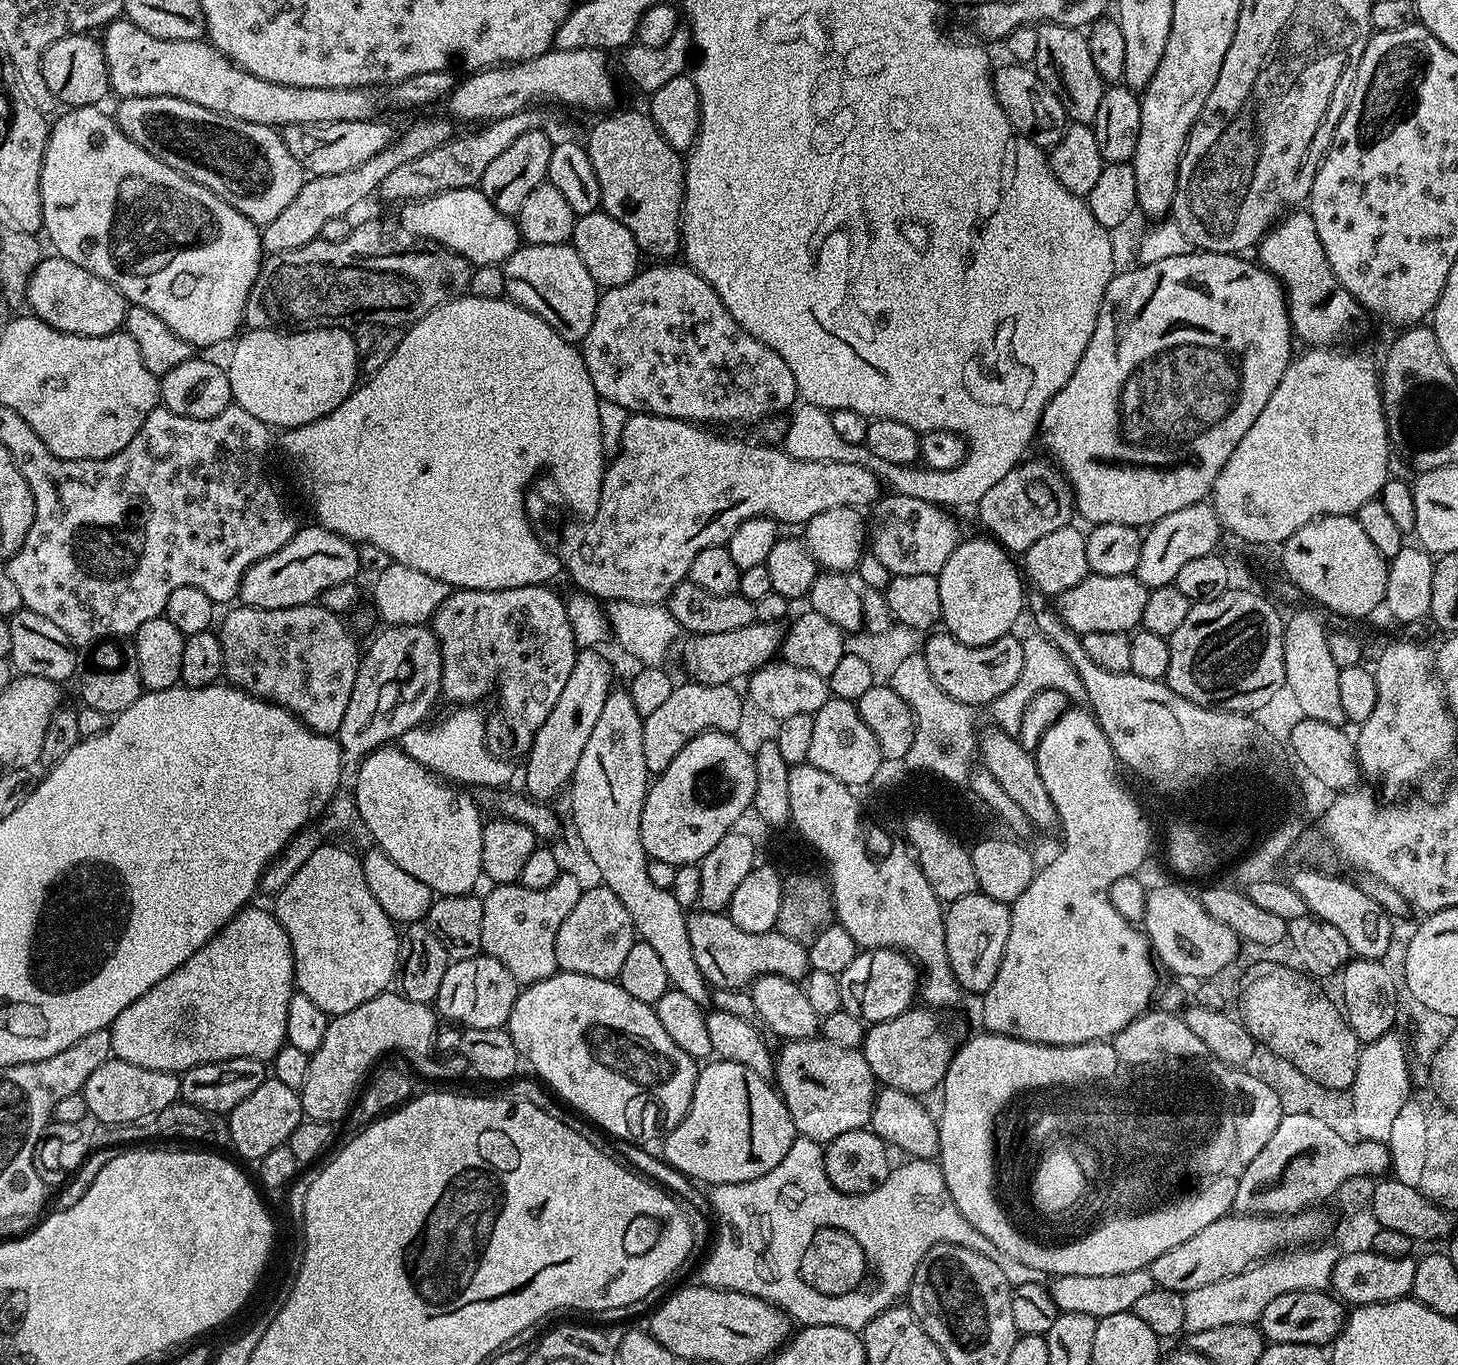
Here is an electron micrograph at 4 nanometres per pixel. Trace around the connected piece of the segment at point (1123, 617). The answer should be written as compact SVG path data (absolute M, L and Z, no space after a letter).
M1089 574L1078 586L1070 586L1055 597L1054 610L1070 626L1070 630L1086 634L1098 634L1098 630L1114 630L1131 633L1141 627L1142 612L1146 610L1149 589L1135 574L1131 576L1097 576Z

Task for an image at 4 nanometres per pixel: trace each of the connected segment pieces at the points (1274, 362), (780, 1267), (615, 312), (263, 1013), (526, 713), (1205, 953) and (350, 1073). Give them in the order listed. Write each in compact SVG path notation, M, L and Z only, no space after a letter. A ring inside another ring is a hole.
M1192 250L1178 258L1162 258L1162 262L1140 264L1129 272L1117 271L1110 286L1106 286L1094 334L1090 334L1090 346L1086 346L1082 362L1078 362L1074 374L1070 374L1070 382L1066 382L1066 386L1048 403L1038 429L1039 439L1044 439L1048 454L1068 477L1076 498L1076 512L1084 515L1089 525L1125 524L1143 529L1158 522L1158 518L1166 518L1166 514L1174 514L1174 510L1201 503L1211 493L1222 466L1226 466L1226 458L1234 454L1234 446L1246 438L1246 430L1254 426L1258 414L1262 414L1262 406L1266 406L1266 402L1270 402L1270 394L1278 390L1282 374L1286 374L1288 365L1294 359L1294 333L1288 317L1286 289L1272 272L1267 272L1259 263L1252 261L1251 264L1244 259L1248 258L1230 252Z
M797 1135L797 1137L796 1137L796 1142L795 1142L795 1143L794 1143L794 1144L792 1144L792 1145L791 1145L791 1146L790 1146L790 1150L786 1150L786 1158L782 1158L782 1162L778 1162L778 1166L774 1166L774 1170L770 1170L770 1171L769 1171L769 1172L767 1172L767 1173L766 1173L766 1174L762 1174L762 1178L754 1178L754 1179L753 1179L753 1180L751 1180L751 1181L750 1181L750 1182L742 1182L742 1183L741 1183L741 1184L717 1184L717 1185L715 1185L715 1187L713 1187L713 1188L712 1188L712 1189L711 1189L711 1192L710 1192L710 1208L711 1208L711 1211L712 1211L712 1212L713 1212L713 1213L714 1213L714 1212L715 1212L715 1211L716 1211L716 1220L717 1220L717 1222L718 1222L718 1223L720 1223L720 1233L718 1233L718 1234L717 1234L717 1236L716 1236L716 1245L714 1245L714 1246L713 1246L713 1248L712 1248L712 1253L710 1253L710 1254L709 1254L709 1256L708 1256L708 1257L706 1257L706 1258L705 1258L705 1260L704 1260L704 1265L702 1265L702 1266L701 1266L701 1268L700 1268L700 1276L698 1276L698 1280L699 1280L699 1283L702 1283L702 1284L704 1284L704 1285L706 1285L706 1287L707 1287L707 1288L725 1288L725 1289L726 1289L726 1290L730 1290L730 1291L731 1291L731 1292L741 1292L741 1293L742 1293L742 1294L750 1294L750 1295L751 1295L751 1296L753 1296L753 1297L754 1297L754 1298L762 1298L762 1299L763 1299L763 1300L765 1300L765 1301L766 1301L766 1302L770 1302L770 1303L771 1303L771 1304L772 1304L772 1305L774 1305L774 1307L775 1307L775 1308L782 1308L782 1309L784 1309L784 1311L785 1311L785 1312L787 1312L787 1313L788 1313L788 1315L789 1315L789 1316L791 1316L791 1317L793 1317L793 1318L795 1318L795 1319L796 1319L796 1320L797 1320L797 1321L799 1321L799 1323L800 1323L800 1324L801 1324L801 1325L804 1325L804 1326L807 1326L807 1325L809 1325L809 1324L817 1324L817 1325L818 1325L818 1326L842 1326L842 1327L843 1327L843 1328L851 1328L851 1329L853 1329L853 1330L862 1330L862 1329L864 1329L864 1328L865 1328L865 1327L866 1327L866 1325L868 1325L868 1324L869 1324L869 1322L871 1322L871 1320L873 1320L873 1319L874 1319L874 1317L875 1317L875 1316L877 1316L877 1315L878 1315L878 1314L882 1314L882 1310L886 1310L886 1309L887 1309L887 1308L891 1308L891 1307L892 1307L892 1305L893 1305L893 1304L895 1304L895 1303L897 1303L897 1301L899 1301L899 1300L900 1300L900 1299L901 1299L901 1296L900 1296L900 1292L904 1292L904 1293L907 1293L907 1292L908 1292L908 1291L909 1291L909 1289L911 1289L911 1286L912 1286L912 1279L913 1279L913 1278L914 1278L914 1274L915 1274L915 1273L916 1273L916 1271L917 1271L917 1270L918 1270L918 1266L914 1266L914 1264L920 1264L920 1263L921 1263L921 1262L922 1262L922 1258L923 1258L923 1257L924 1257L924 1256L925 1256L925 1254L927 1254L927 1252L929 1252L929 1251L930 1251L930 1249L932 1249L932 1248L933 1248L933 1246L935 1246L935 1244L957 1244L957 1245L958 1245L958 1246L966 1246L966 1247L967 1247L967 1248L969 1248L969 1249L970 1249L970 1250L978 1250L978 1254L986 1254L986 1258L990 1258L990 1259L991 1259L991 1260L994 1260L994 1259L997 1259L997 1256L998 1256L998 1253L997 1253L997 1251L996 1251L996 1249L995 1249L995 1248L993 1248L993 1247L991 1247L991 1246L989 1246L989 1245L988 1245L988 1239L987 1239L987 1238L986 1238L986 1234L982 1234L982 1230L974 1230L974 1226L970 1226L970 1222L966 1222L966 1218L965 1218L965 1217L964 1217L964 1216L963 1216L963 1215L962 1215L962 1214L961 1214L961 1212L960 1212L960 1211L959 1211L959 1210L958 1210L958 1206L957 1206L957 1205L956 1205L956 1204L955 1204L955 1203L954 1203L954 1201L953 1201L953 1200L952 1200L952 1195L951 1195L951 1194L950 1194L950 1190L949 1190L949 1189L948 1189L948 1187L947 1187L947 1186L946 1186L946 1178L945 1178L945 1177L944 1177L944 1175L943 1175L943 1174L942 1174L942 1170L941 1170L941 1169L940 1169L940 1165L939 1165L939 1163L937 1163L937 1161L936 1161L936 1160L935 1160L935 1159L930 1159L930 1160L918 1160L918 1159L915 1159L915 1158L912 1158L912 1159L909 1159L909 1160L908 1160L908 1161L907 1161L907 1162L904 1162L904 1163L908 1163L908 1164L904 1164L904 1165L902 1165L902 1166L901 1166L901 1168L896 1168L896 1167L893 1167L893 1168L892 1168L892 1169L891 1169L891 1171L889 1171L889 1174L888 1174L888 1177L887 1177L887 1178L886 1178L886 1182L882 1182L882 1186L878 1186L878 1187L877 1187L877 1188L875 1188L875 1189L874 1189L874 1190L870 1190L870 1191L869 1191L869 1192L867 1192L867 1193L866 1193L866 1194L862 1194L862 1195L861 1195L861 1196L851 1196L851 1195L850 1195L850 1194L846 1194L846 1193L845 1193L845 1192L839 1192L839 1191L838 1191L838 1189L836 1189L836 1188L835 1188L835 1186L833 1186L833 1185L832 1185L832 1183L831 1183L831 1182L830 1182L830 1178L826 1178L826 1166L825 1166L825 1165L824 1165L824 1149L825 1149L825 1145L822 1145L822 1144L819 1144L819 1143L818 1143L818 1142L814 1142L814 1141L813 1141L813 1140L811 1140L811 1139L810 1139L810 1138L806 1138L806 1137L805 1137L805 1136L802 1136L802 1135ZM866 1216L880 1216L880 1218L882 1218L882 1236L880 1236L880 1238L906 1238L906 1269L904 1269L904 1268L901 1268L901 1267L895 1267L895 1262L882 1262L882 1260L884 1260L884 1256L880 1256L880 1254L878 1254L878 1250L876 1250L876 1246L878 1246L878 1242L876 1242L876 1240L874 1240L874 1242L870 1242L870 1240L866 1240L866 1238L868 1238L868 1236L866 1236L866 1232L870 1232L870 1230L874 1230L874 1218L866 1218ZM822 1224L826 1224L826 1226L828 1226L828 1224L838 1224L838 1226L842 1226L842 1228L844 1228L844 1230L850 1230L850 1232L854 1232L854 1236L856 1236L856 1238L858 1238L858 1240L860 1240L860 1242L862 1242L862 1244L864 1244L864 1246L868 1246L868 1242L870 1242L870 1246L872 1246L872 1244L874 1244L874 1246L872 1246L872 1248L874 1248L874 1250L872 1250L872 1254L874 1254L874 1258L876 1258L876 1262L878 1262L878 1270L862 1270L862 1272L858 1272L858 1270L852 1270L852 1266L854 1266L854 1264L852 1264L852 1262L836 1262L836 1266L834 1266L834 1268L822 1268L822 1282L814 1282L814 1284L816 1284L816 1288L812 1288L812 1290L810 1290L810 1286L808 1286L808 1284L804 1284L804 1282L802 1282L802 1280L800 1280L800 1278L798 1278L798 1266L800 1266L800 1262L798 1262L798 1260L800 1260L800 1258L802 1258L802 1254L804 1254L804 1250L806 1250L806 1248L810 1248L810 1246L812 1246L812 1244L814 1244L814 1242L816 1242L816 1240L818 1240L818 1236L820 1236L820 1234L822 1234Z
M660 262L657 263L660 264L657 268L645 267L637 272L636 277L630 282L617 288L605 288L599 293L600 301L594 314L594 323L590 326L590 330L582 342L582 355L586 362L586 370L590 370L590 382L594 382L597 396L606 402L618 403L629 414L647 412L650 416L665 416L675 420L699 422L704 426L716 426L712 424L720 423L756 424L759 420L767 422L784 414L780 412L786 411L785 413L787 413L798 400L794 374L790 374L790 366L786 366L786 362L782 362L782 358L778 358L778 354L774 354L774 350L770 350L770 346L758 342L758 338L754 338L746 330L742 330L742 326L738 326L738 322L734 322L730 310L726 310L722 298L716 293L714 286L710 286L710 282L706 282L706 278L702 278L696 271L683 263L672 263L676 262Z
M255 906L243 908L223 930L214 934L214 938L210 938L210 942L206 942L206 946L202 946L193 956L186 958L186 962L182 962L182 966L178 966L178 970L174 970L174 974L162 978L162 982L158 982L150 990L146 990L146 994L142 994L142 998L130 1002L130 1006L126 1006L126 1010L122 1010L122 1014L118 1014L118 1018L114 1018L110 1029L112 1056L118 1060L134 1062L134 1066L146 1066L146 1070L162 1070L177 1074L189 1072L194 1066L222 1062L230 1058L254 1058L265 1062L271 1061L272 1057L278 1054L278 1050L284 1047L288 1039L286 1014L290 1006L290 998L294 995L295 979L296 971L294 970L292 947L286 930L276 921L275 915L269 909L267 912L266 909L255 908Z
M535 584L506 590L452 590L430 621L432 632L440 643L443 699L453 700L456 706L472 706L478 702L475 700L482 699L495 688L500 695L500 709L486 720L487 743L493 753L504 758L523 757L528 753L536 732L542 722L546 722L546 714L554 710L554 702L558 702L558 694L562 694L570 670L574 670L578 647L568 621L566 600L550 589Z
M1160 884L1148 894L1148 915L1142 924L1154 956L1161 965L1165 964L1176 976L1189 976L1192 982L1203 982L1219 977L1219 972L1237 962L1241 955L1242 941L1230 930L1222 926L1218 918L1206 914L1199 895L1187 892L1176 884Z
M396 990L383 992L370 998L370 1002L362 1002L362 1006L354 1006L354 1010L346 1014L331 1017L326 1026L326 1038L322 1038L322 1046L318 1046L318 1050L311 1052L310 1071L306 1073L306 1082L298 1090L305 1117L331 1125L343 1116L345 1119L357 1103L366 1077L377 1061L384 1058L379 1056L387 1052L401 1052L405 1056L401 1057L421 1077L456 1080L459 1076L469 1075L470 1069L464 1056L453 1054L441 1060L436 1057L436 1020L437 1013L429 1005L410 1002L410 998Z

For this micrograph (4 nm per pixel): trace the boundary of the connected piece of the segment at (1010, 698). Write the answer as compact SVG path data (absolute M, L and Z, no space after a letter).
M1031 635L1023 637L1022 640L1024 661L1022 662L1022 674L1018 674L1018 682L1014 682L1014 686L1010 686L1010 690L1006 690L1006 694L1002 694L990 706L990 712L992 712L993 718L1000 723L997 725L999 731L1002 732L1013 734L1018 732L1019 727L1022 726L1022 718L1027 707L1040 691L1056 690L1067 694L1073 694L1073 692L1080 694L1084 691L1082 678L1078 676L1074 666L1066 658L1066 654L1062 654L1062 650L1058 650L1058 646L1047 640L1045 636Z

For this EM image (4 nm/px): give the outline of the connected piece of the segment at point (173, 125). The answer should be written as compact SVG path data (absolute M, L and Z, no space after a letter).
M126 96L119 103L114 119L125 135L178 174L206 186L253 224L274 222L298 198L306 173L298 158L286 150L277 129L223 116L182 98Z

